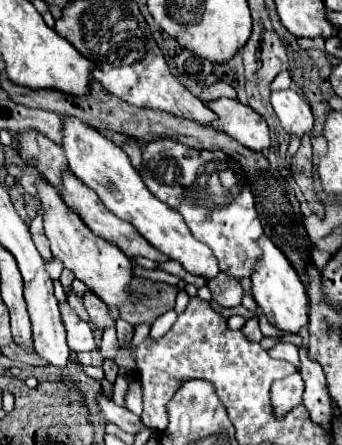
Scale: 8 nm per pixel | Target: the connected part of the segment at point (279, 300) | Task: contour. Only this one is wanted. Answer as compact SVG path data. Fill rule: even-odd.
M263 236L259 240L259 246L263 248L263 260L259 260L259 268L255 268L251 280L253 280L253 298L267 316L267 320L277 326L283 332L299 334L301 328L309 322L309 298L305 292L303 282L299 280L299 274L291 266L291 262L285 258L285 254L275 248L275 244Z

